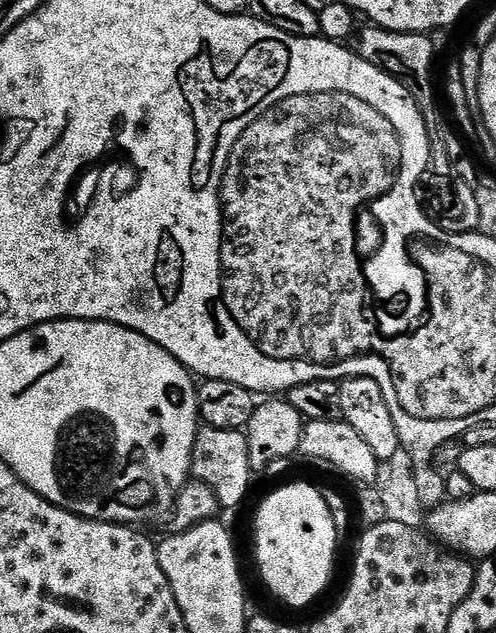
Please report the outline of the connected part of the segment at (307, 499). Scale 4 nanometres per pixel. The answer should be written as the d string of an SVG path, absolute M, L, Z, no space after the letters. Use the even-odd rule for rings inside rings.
M286 484L278 488L258 508L254 516L254 556L266 588L290 608L306 608L330 584L334 555L338 552L338 524L328 501L310 484Z

